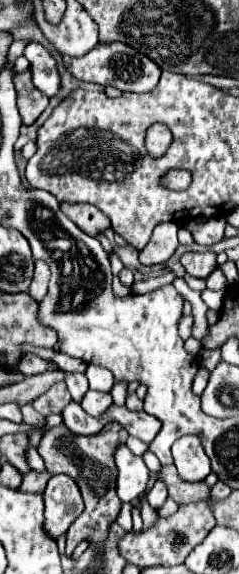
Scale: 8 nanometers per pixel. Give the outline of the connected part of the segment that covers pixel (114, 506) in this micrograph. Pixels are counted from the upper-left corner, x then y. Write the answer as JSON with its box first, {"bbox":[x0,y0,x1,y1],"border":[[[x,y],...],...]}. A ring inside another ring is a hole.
{"bbox":[39,424,129,556],"border":[[[107,424],[103,432],[97,432],[93,436],[75,436],[65,426],[51,428],[43,434],[39,442],[39,454],[45,460],[49,474],[69,474],[85,500],[83,514],[71,524],[66,534],[66,554],[71,556],[81,540],[95,540],[103,542],[107,538],[109,524],[117,518],[121,510],[121,500],[115,492],[115,448],[119,444],[125,444],[129,438],[127,430],[119,424]]]}

